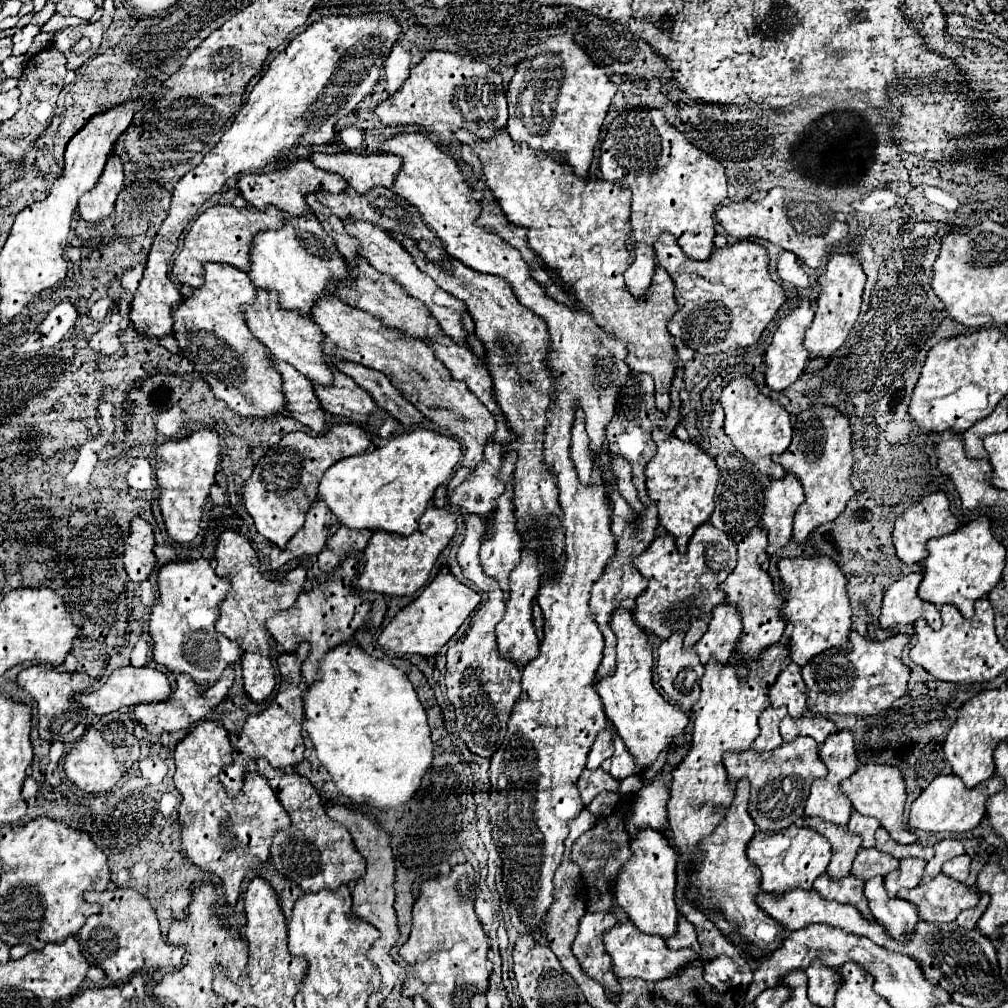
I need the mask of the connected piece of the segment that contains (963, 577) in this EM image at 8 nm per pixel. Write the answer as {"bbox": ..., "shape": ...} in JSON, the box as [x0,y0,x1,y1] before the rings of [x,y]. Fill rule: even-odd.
{"bbox":[918,517,1006,619],"shape":[[[980,517],[950,535],[930,539],[926,543],[926,549],[928,557],[924,559],[922,569],[924,579],[918,587],[920,599],[938,607],[944,603],[956,605],[962,617],[970,619],[974,615],[974,601],[986,597],[1000,581],[1006,559],[1006,549],[990,533],[988,517]]]}

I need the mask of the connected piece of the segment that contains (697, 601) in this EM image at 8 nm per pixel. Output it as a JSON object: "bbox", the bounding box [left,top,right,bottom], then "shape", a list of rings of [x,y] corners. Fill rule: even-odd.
{"bbox":[632,523,736,639],"shape":[[[704,523],[694,531],[686,553],[678,553],[674,537],[666,533],[656,537],[652,545],[634,559],[634,565],[640,575],[648,579],[646,591],[636,599],[636,609],[632,613],[634,621],[660,639],[668,639],[668,635],[676,631],[686,633],[692,619],[708,615],[726,599],[720,583],[736,567],[736,543],[724,531]]]}

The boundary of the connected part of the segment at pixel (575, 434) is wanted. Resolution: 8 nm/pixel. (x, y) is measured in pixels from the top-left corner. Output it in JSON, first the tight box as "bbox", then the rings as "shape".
{"bbox":[570,409,594,483],"shape":[[[578,409],[576,411],[576,421],[572,425],[572,445],[570,445],[572,461],[576,465],[578,477],[582,483],[590,483],[590,471],[594,465],[594,459],[588,451],[588,435],[584,429],[584,413]]]}

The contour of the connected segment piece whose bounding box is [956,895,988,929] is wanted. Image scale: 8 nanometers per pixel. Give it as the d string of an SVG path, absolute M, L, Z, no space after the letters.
M982 895L980 903L978 903L976 907L972 907L972 909L962 911L956 921L958 921L964 929L974 929L974 927L976 927L976 921L982 917L982 913L986 911L986 907L988 907L988 895Z

